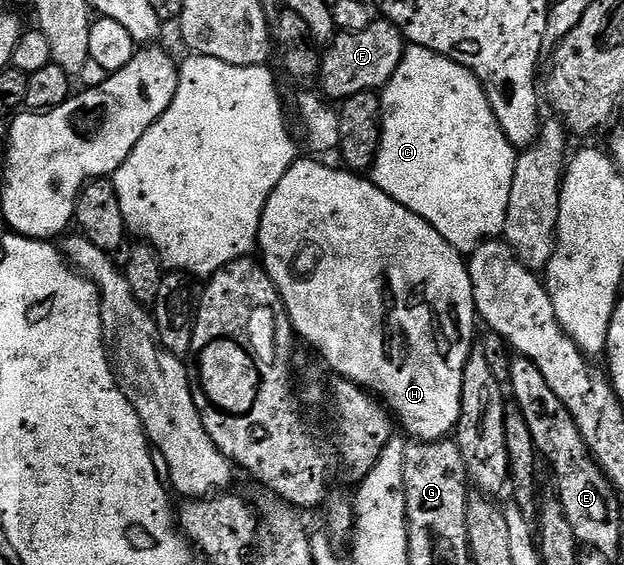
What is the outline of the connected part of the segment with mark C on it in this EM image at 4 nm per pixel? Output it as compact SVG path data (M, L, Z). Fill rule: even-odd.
M409 45L406 46L403 57L399 61L399 67L395 69L389 82L385 84L380 96L381 147L377 151L377 159L371 168L373 184L379 189L383 189L383 193L387 193L387 197L399 201L399 205L411 209L411 213L423 217L423 221L427 221L427 225L431 225L435 229L435 233L439 233L439 237L443 237L443 241L447 241L447 245L451 245L459 253L468 253L478 243L500 236L505 229L507 201L511 197L511 181L515 177L518 152L507 141L503 129L499 129L499 125L495 121L495 113L487 101L487 93L481 88L481 82L478 81L476 75L463 65L459 65L431 49Z

